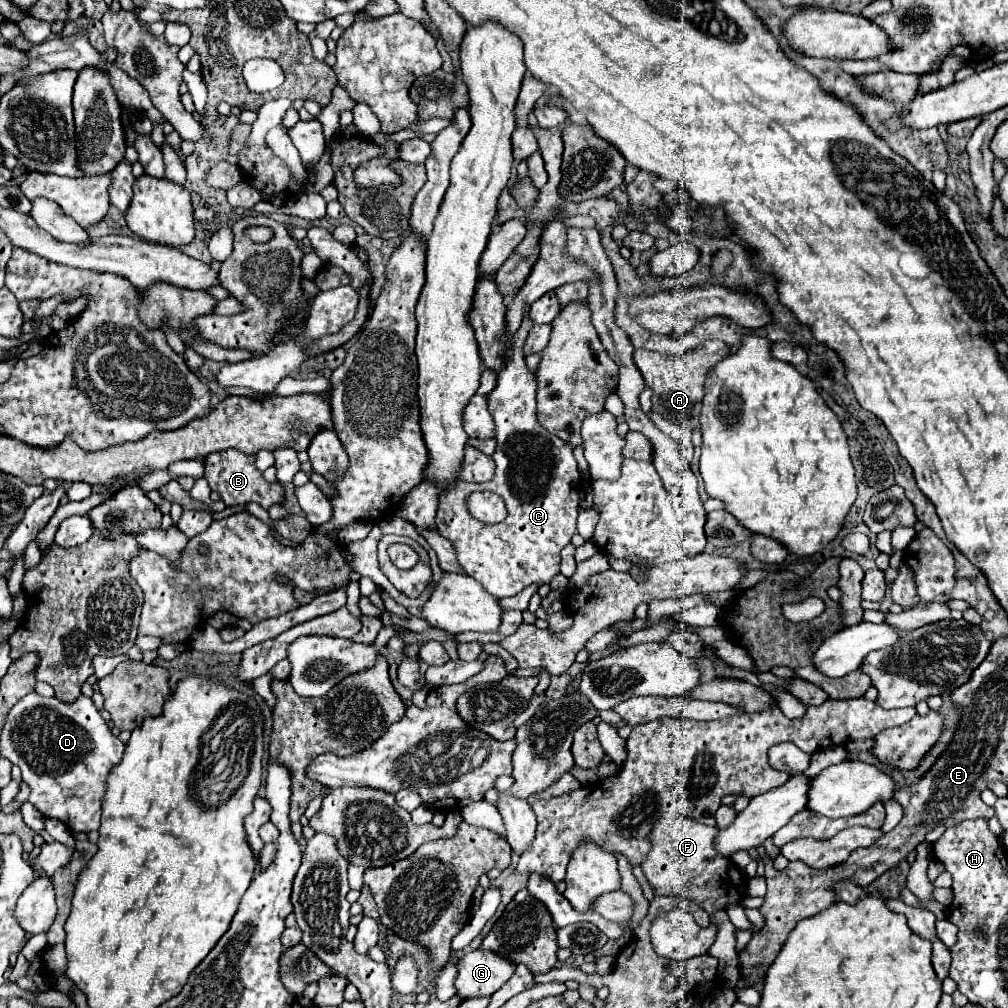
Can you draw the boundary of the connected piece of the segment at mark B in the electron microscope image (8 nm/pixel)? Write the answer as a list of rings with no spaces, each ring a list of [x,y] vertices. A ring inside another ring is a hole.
[[[223,450],[223,452],[209,454],[205,458],[205,478],[211,486],[211,490],[221,494],[221,498],[227,506],[255,502],[261,508],[269,510],[273,504],[283,504],[285,502],[283,486],[279,482],[267,482],[263,478],[263,472],[259,472],[255,468],[255,458],[249,456],[249,454],[243,454],[239,450]]]

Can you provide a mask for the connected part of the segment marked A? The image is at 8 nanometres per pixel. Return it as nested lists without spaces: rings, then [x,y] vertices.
[[[707,340],[703,346],[697,346],[695,350],[687,352],[685,356],[663,356],[649,350],[635,350],[633,360],[639,368],[645,386],[653,390],[653,410],[659,412],[665,420],[685,426],[689,430],[699,428],[699,414],[701,414],[701,402],[703,402],[703,382],[707,376],[707,370],[711,370],[717,362],[727,358],[731,348],[725,342],[719,340]]]

